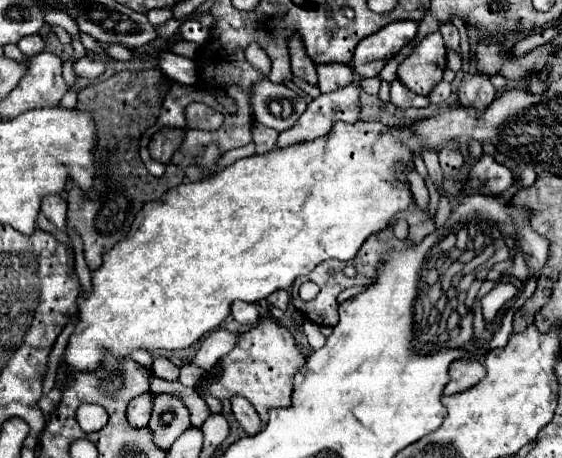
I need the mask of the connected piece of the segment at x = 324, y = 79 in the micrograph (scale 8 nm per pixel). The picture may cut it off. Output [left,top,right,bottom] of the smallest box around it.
[317,63,353,93]

